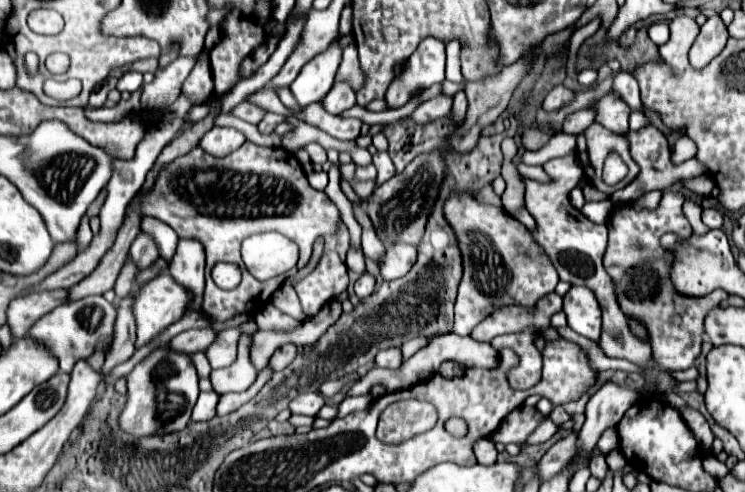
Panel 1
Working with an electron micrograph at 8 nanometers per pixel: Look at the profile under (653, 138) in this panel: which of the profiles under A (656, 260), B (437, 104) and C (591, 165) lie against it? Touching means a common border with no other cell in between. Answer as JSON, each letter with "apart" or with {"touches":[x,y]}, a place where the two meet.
{"A":{"touches":[623,202]},"B":"apart","C":{"touches":[633,161]}}

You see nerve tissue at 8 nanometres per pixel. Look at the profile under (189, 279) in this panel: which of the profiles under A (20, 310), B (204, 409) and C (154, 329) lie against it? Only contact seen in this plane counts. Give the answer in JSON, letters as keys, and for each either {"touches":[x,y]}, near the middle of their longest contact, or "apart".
{"A":"apart","B":"apart","C":{"touches":[182,286]}}

